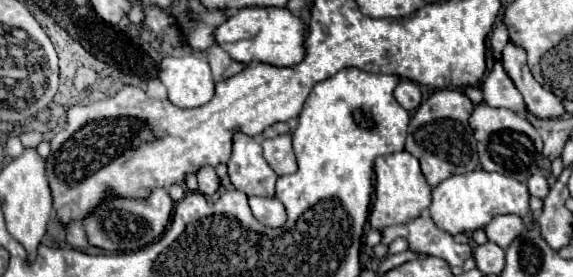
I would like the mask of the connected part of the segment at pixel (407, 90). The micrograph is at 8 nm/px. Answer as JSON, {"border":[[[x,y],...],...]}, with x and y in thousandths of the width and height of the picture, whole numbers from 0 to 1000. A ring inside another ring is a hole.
{"border":[[[698,292],[688,321],[688,350],[712,401],[723,401],[736,365],[736,336],[723,292]]]}

